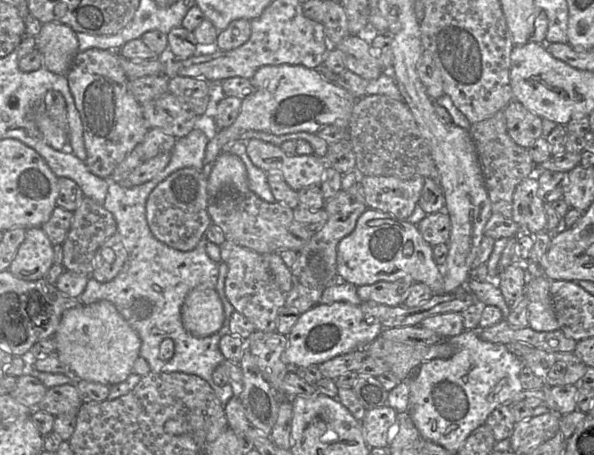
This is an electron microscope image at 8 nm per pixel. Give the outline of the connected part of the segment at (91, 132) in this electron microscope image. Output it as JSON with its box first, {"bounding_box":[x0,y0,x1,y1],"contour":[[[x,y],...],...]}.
{"bounding_box":[66,49,148,179],"contour":[[[102,49],[79,51],[66,76],[83,126],[86,165],[94,175],[103,179],[111,179],[117,165],[133,151],[136,145],[143,141],[148,131],[141,104],[129,91],[129,79],[120,66],[119,54],[116,51]]]}

